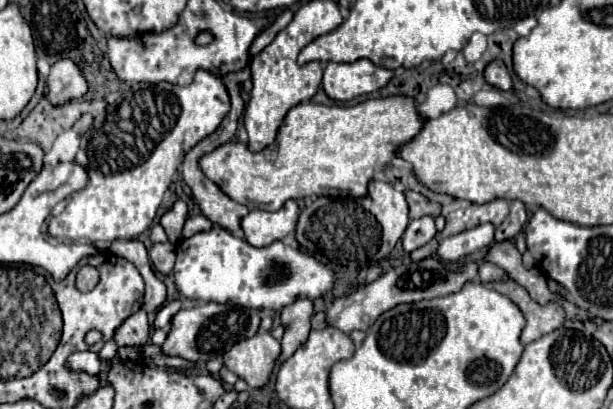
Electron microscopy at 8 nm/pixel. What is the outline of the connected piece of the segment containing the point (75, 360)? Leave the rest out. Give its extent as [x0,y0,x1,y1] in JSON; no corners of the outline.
[66,352,100,374]

